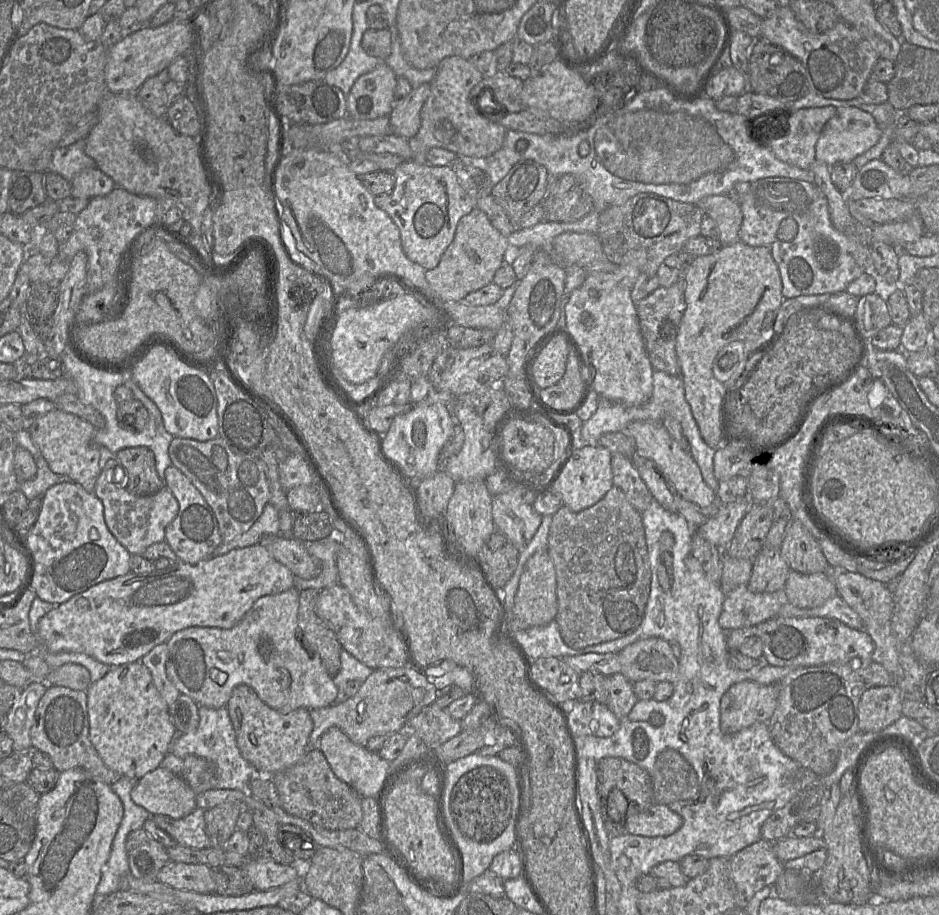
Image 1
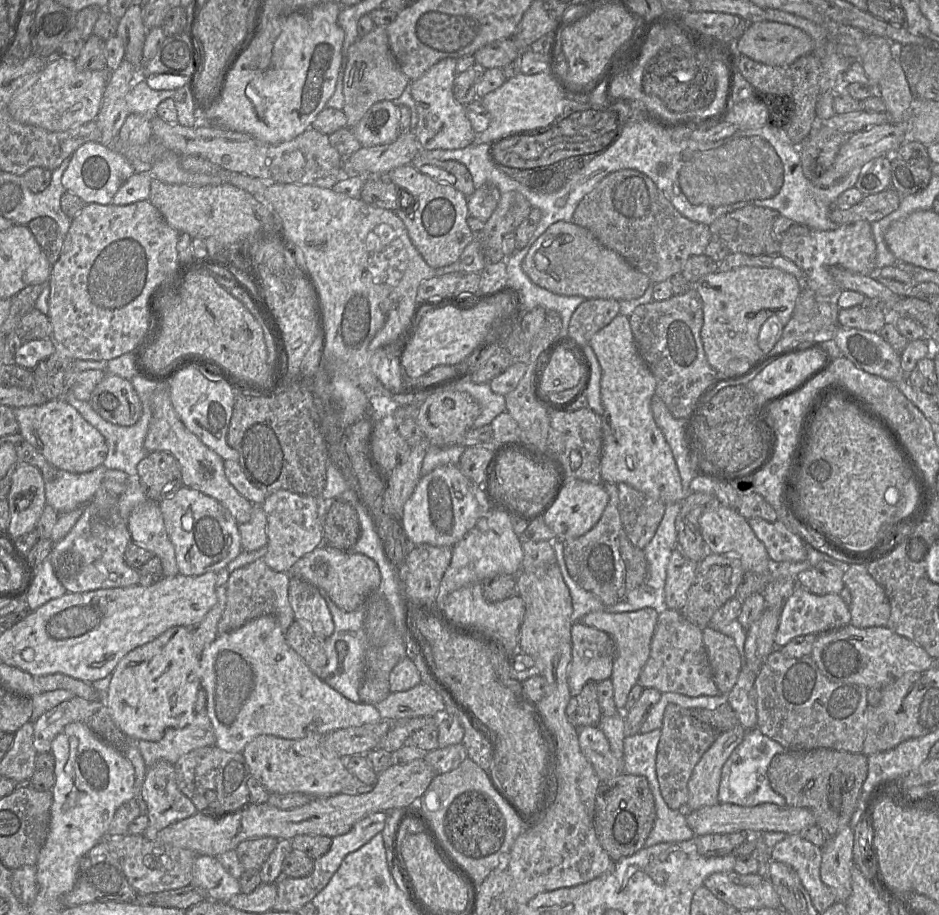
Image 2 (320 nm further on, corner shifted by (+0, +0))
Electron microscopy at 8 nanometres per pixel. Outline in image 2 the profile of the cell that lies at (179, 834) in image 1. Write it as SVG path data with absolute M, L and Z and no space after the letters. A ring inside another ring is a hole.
M165 760L147 769L142 798L149 818L144 837L150 841L155 841L162 829L198 812L192 801L178 788L174 765Z

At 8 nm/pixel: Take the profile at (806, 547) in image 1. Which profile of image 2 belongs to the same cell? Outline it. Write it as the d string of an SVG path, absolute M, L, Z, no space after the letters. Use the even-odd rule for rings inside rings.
M821 561L800 572L796 577L796 584L816 595L839 595L844 588L843 575L842 569L827 561Z

